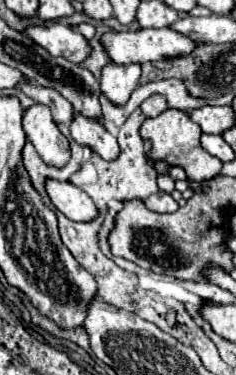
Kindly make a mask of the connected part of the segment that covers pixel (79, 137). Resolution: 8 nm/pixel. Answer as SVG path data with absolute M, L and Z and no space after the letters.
M75 113L75 121L69 125L71 137L81 145L95 151L105 161L115 161L119 157L117 139L103 127L99 121L87 121L87 117L79 117Z

